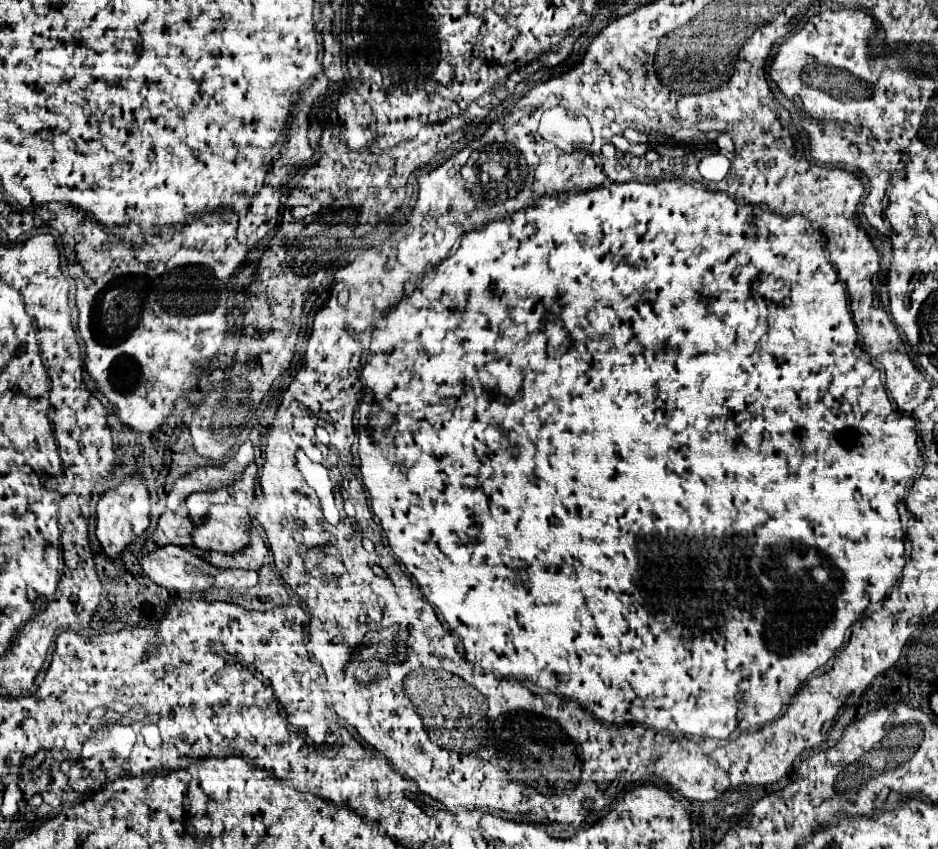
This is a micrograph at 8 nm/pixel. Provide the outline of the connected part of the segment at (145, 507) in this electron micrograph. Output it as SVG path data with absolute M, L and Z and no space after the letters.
M131 472L127 480L119 484L115 490L107 490L105 494L101 494L97 502L97 538L105 554L109 558L117 558L117 554L123 552L125 546L129 546L137 536L141 536L147 530L149 514L151 514L149 490L139 472Z

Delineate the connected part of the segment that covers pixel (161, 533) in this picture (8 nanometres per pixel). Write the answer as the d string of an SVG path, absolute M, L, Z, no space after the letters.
M181 502L177 510L167 510L161 514L151 538L155 546L167 546L167 544L187 546L193 544L191 532L193 532L193 522L189 520L185 502Z

